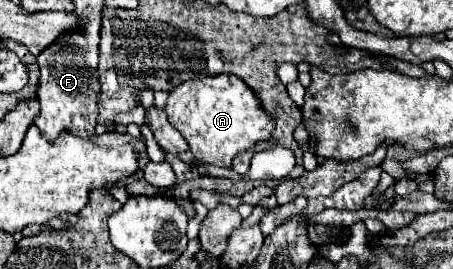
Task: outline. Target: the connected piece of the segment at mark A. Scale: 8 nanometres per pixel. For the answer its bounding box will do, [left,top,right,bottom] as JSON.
[166,73,276,167]

